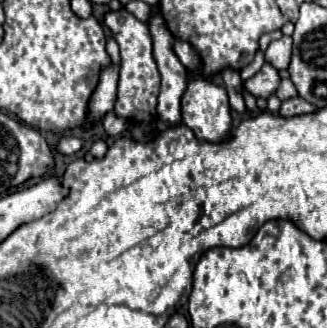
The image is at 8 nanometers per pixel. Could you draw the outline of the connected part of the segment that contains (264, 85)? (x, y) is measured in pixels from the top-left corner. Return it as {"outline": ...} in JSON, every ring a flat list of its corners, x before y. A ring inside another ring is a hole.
{"outline":[[264,63,262,69,244,81,244,89,250,91,254,97,268,97,272,95,276,89,278,89,278,83,280,83,280,77,278,77,278,71,270,65,270,63]]}

